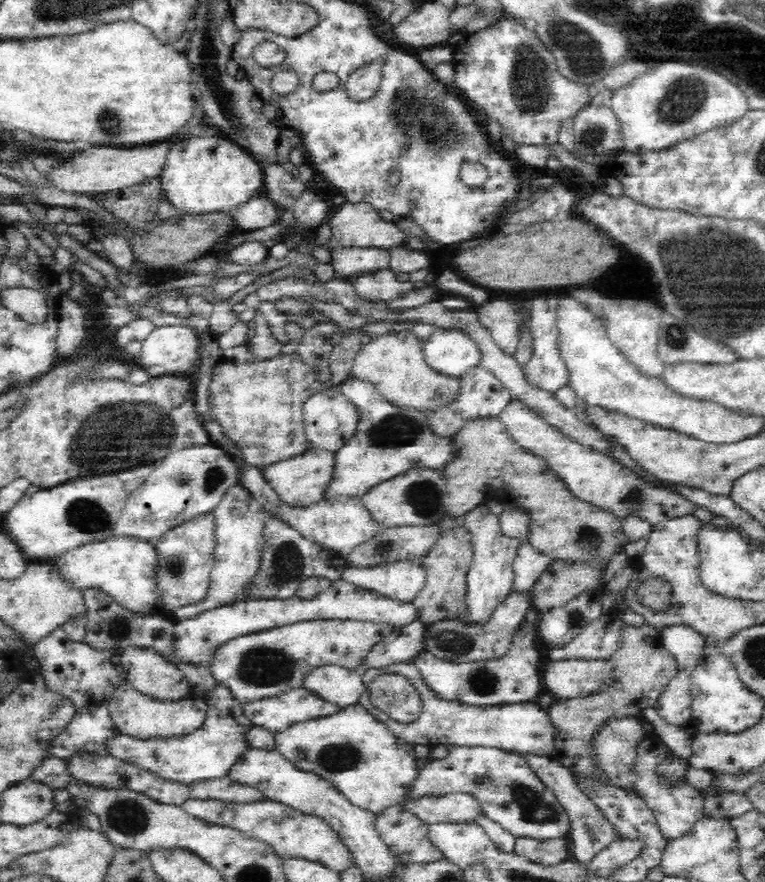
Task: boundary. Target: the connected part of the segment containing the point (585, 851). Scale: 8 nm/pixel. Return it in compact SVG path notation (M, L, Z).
M526 755L526 757L530 759L532 769L546 783L546 786L553 790L557 801L566 811L569 818L568 831L573 840L572 850L570 850L571 858L588 865L598 856L600 850L606 848L612 842L625 837L622 829L612 822L612 819L608 819L608 815L602 810L602 807L598 806L598 803L589 796L581 784L578 784L577 778L569 768L562 766L555 758L532 755Z

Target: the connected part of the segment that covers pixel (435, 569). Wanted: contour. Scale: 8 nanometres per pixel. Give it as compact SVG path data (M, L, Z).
M463 524L460 527L443 531L435 548L432 548L428 555L422 558L423 565L426 568L427 580L420 590L419 594L413 599L418 616L428 624L442 619L443 614L438 610L438 605L451 604L456 607L463 595L465 572L470 567L475 554L475 546L472 542L472 533L470 529Z

